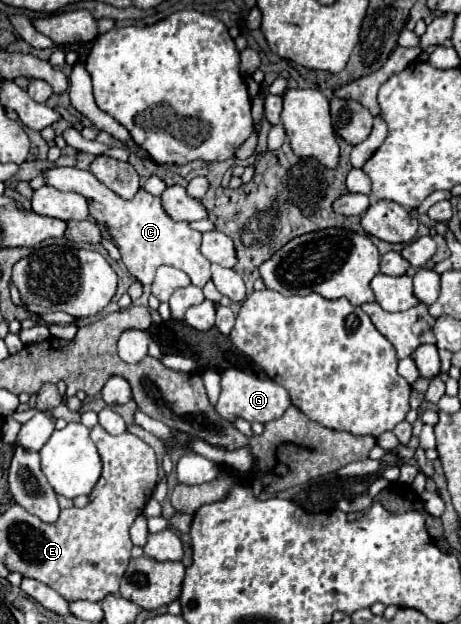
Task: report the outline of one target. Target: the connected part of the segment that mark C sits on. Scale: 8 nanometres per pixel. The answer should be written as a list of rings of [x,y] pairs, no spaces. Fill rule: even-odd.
[[[78,167],[48,169],[44,171],[44,177],[46,183],[56,187],[58,191],[74,191],[88,199],[90,215],[98,225],[106,227],[108,235],[120,251],[121,261],[130,271],[130,275],[138,279],[142,285],[152,283],[154,271],[160,265],[182,269],[196,287],[204,287],[210,281],[210,261],[200,253],[202,233],[194,231],[188,223],[176,223],[174,219],[170,219],[168,213],[162,209],[160,197],[154,197],[140,189],[132,199],[124,201],[102,181],[98,181],[90,171],[82,171]]]

